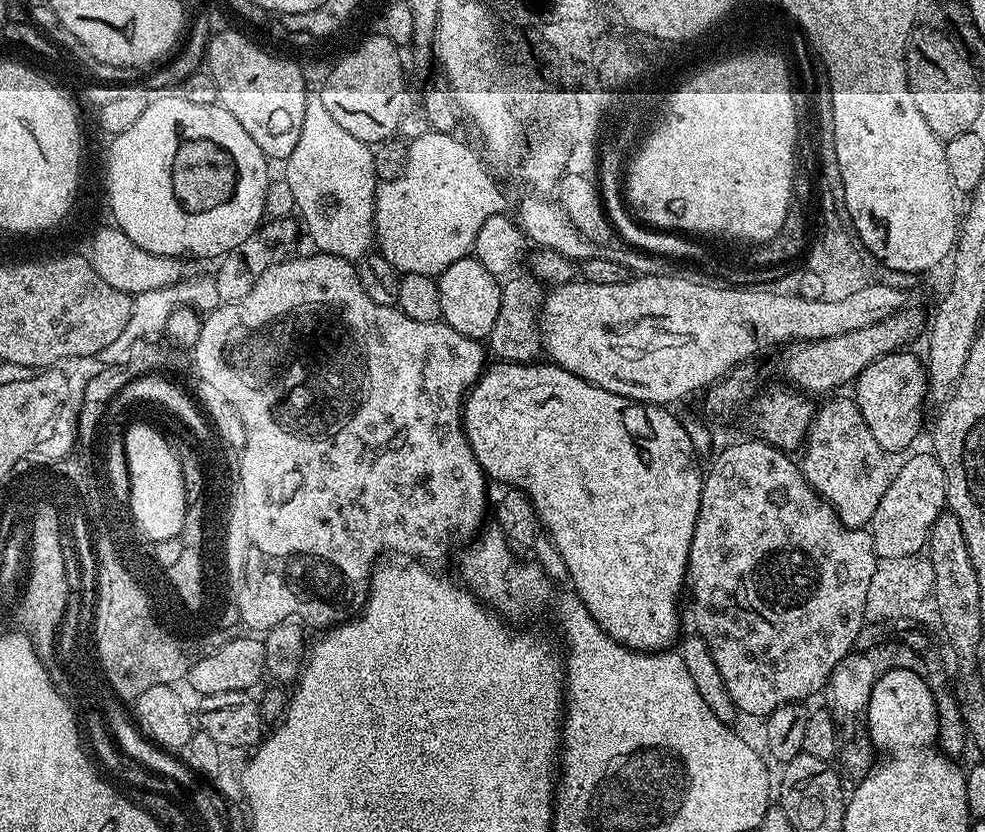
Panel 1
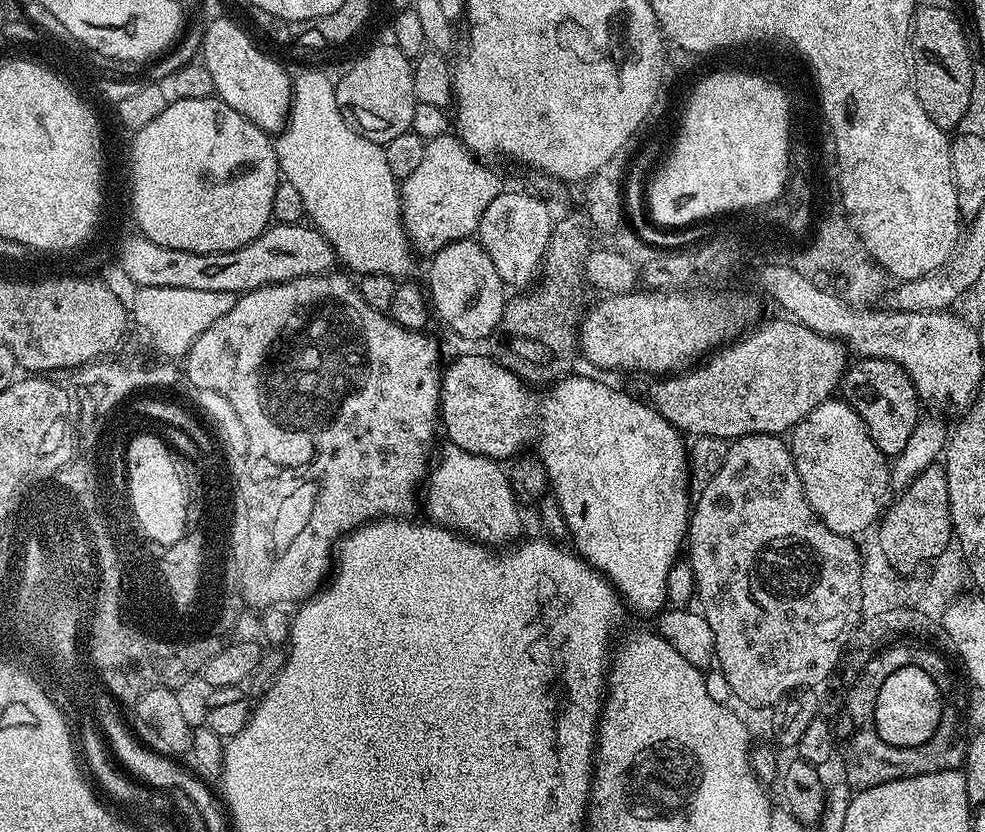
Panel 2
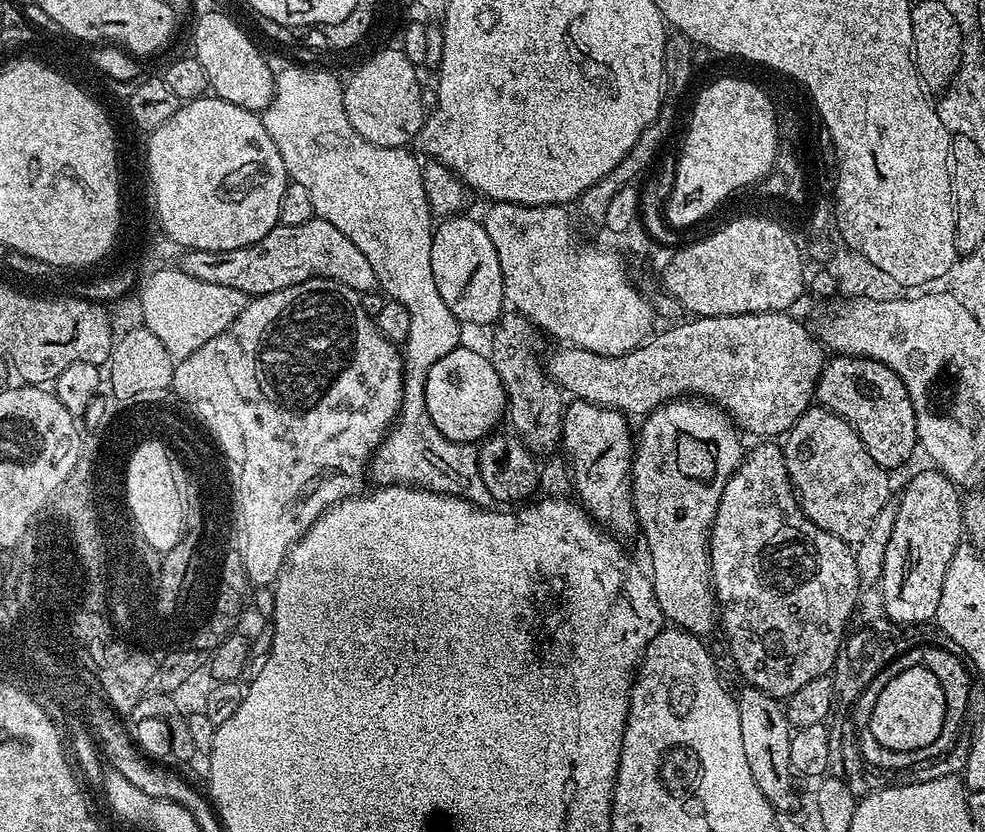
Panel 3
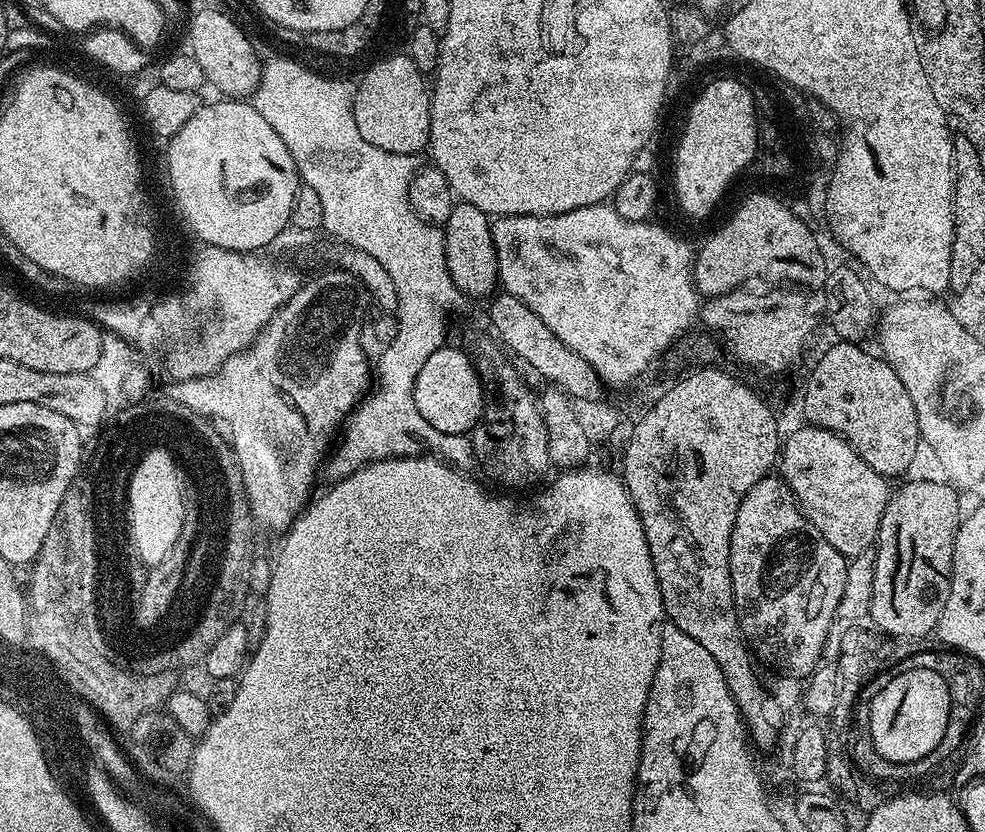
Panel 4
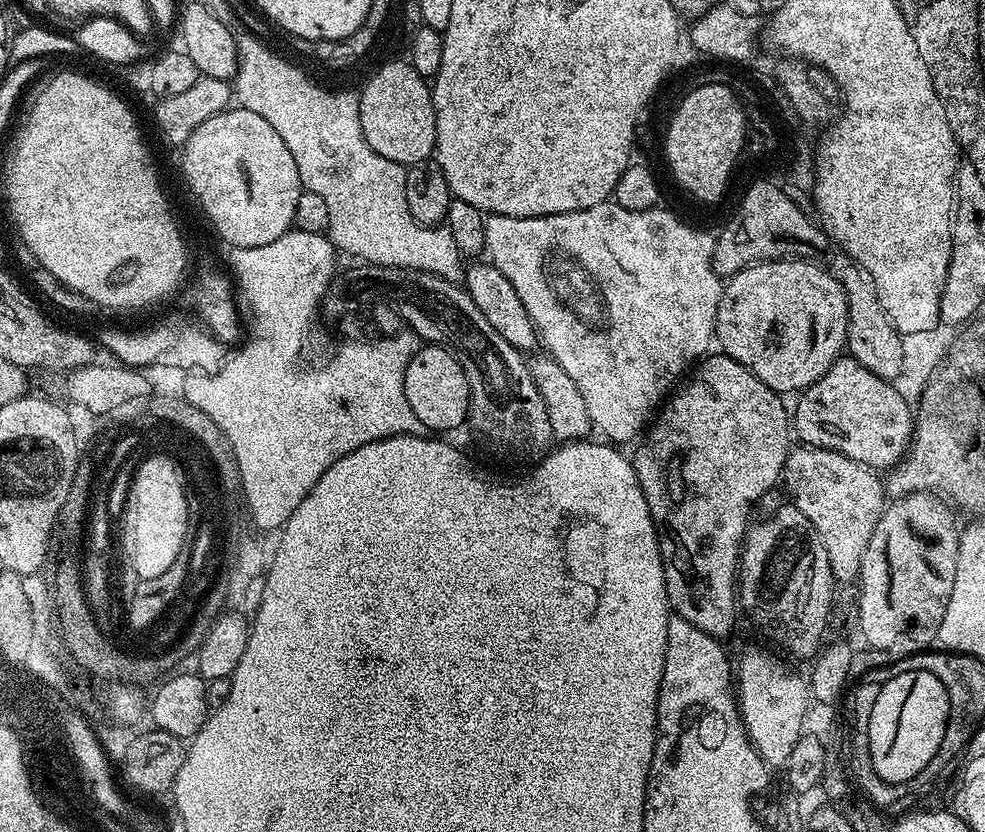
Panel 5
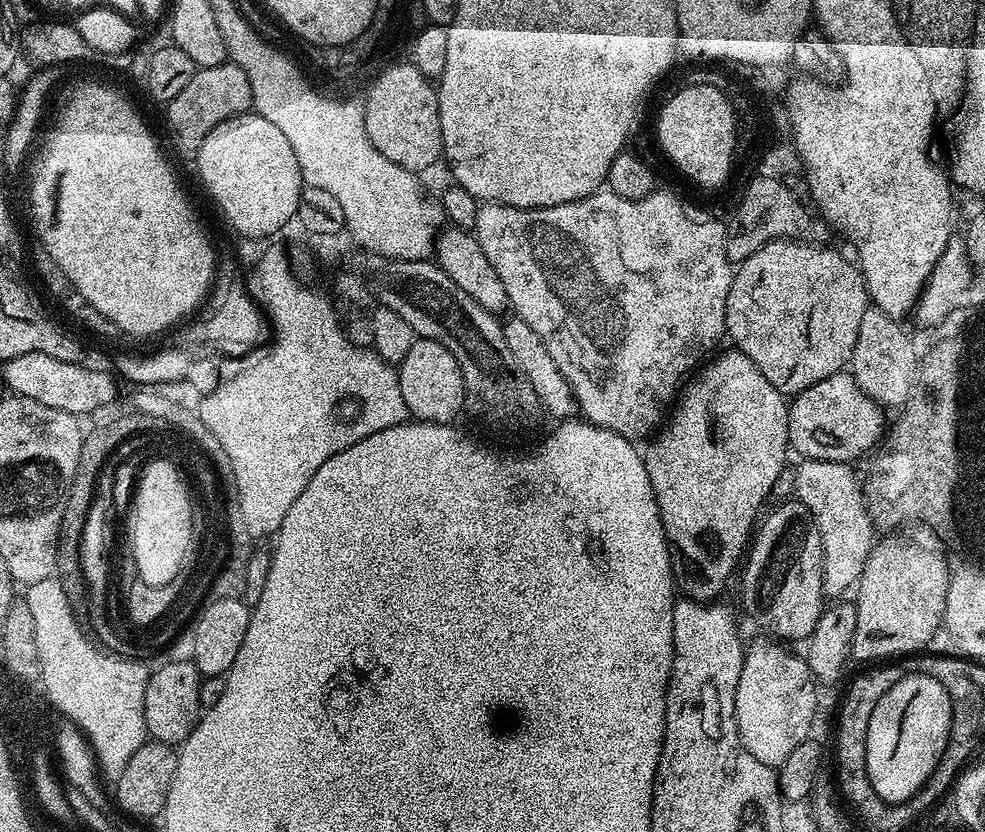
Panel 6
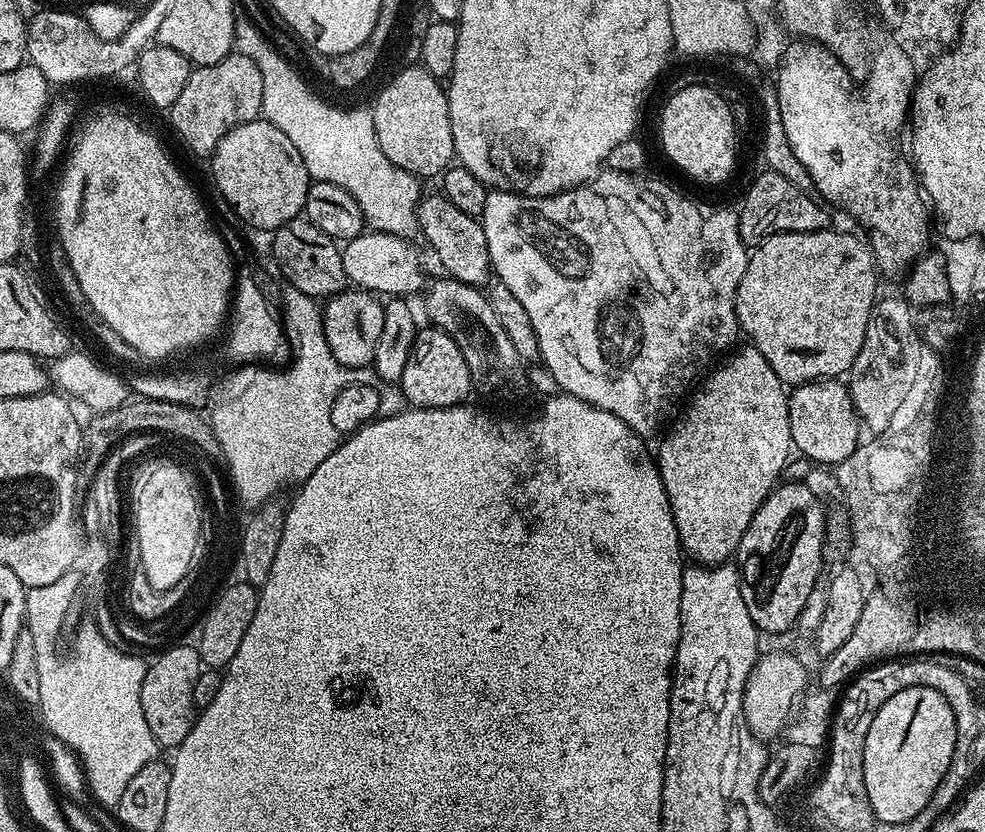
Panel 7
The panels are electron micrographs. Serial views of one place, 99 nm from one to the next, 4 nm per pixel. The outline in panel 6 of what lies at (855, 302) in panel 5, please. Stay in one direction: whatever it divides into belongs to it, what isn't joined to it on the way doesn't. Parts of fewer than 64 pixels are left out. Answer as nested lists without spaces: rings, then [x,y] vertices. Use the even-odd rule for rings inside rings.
[[[870,306],[866,314],[862,314],[862,326],[858,326],[858,342],[854,342],[854,354],[850,361],[850,375],[862,386],[862,390],[868,397],[881,406],[887,406],[889,409],[899,409],[898,400],[903,400],[905,392],[908,392],[909,381],[912,380],[913,357],[912,342],[913,337],[908,336],[904,329],[905,325],[893,316],[888,316],[881,308]]]

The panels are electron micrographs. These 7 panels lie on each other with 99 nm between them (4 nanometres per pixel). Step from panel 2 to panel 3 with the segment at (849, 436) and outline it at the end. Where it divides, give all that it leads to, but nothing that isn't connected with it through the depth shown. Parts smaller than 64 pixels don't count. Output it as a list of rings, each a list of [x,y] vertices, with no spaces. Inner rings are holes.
[[[823,406],[807,408],[783,437],[782,451],[792,487],[810,522],[853,546],[861,542],[894,489],[889,473],[870,458],[851,422]]]

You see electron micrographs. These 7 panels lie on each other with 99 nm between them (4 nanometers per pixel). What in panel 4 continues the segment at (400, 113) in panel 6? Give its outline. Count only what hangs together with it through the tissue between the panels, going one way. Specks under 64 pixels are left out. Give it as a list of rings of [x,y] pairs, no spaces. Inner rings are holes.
[[[406,55],[406,68],[394,70],[394,96],[386,96],[386,102],[376,104],[352,104],[354,122],[358,122],[358,130],[370,146],[378,146],[378,150],[386,150],[390,154],[406,154],[416,156],[428,147],[428,131],[430,130],[430,88],[426,83],[425,73],[414,66],[414,62]]]

